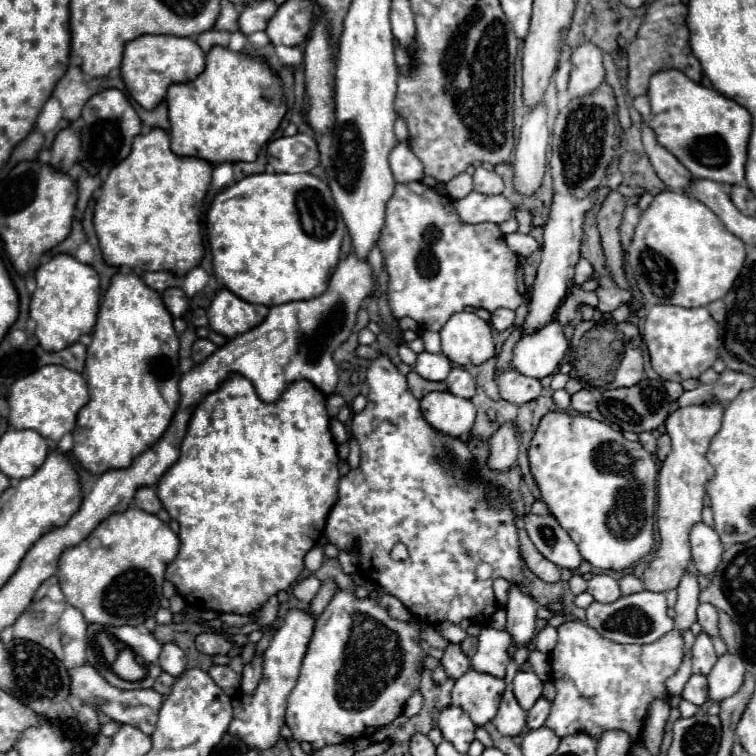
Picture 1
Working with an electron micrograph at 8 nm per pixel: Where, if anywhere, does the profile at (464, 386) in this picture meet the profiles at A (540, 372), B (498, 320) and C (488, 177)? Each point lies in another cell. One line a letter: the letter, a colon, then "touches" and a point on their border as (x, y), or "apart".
A: apart
B: apart
C: apart

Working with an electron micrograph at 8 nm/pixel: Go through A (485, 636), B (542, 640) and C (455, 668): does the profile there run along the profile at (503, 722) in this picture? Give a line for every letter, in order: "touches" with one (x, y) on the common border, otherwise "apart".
A: touches (506, 668)
B: apart
C: apart

